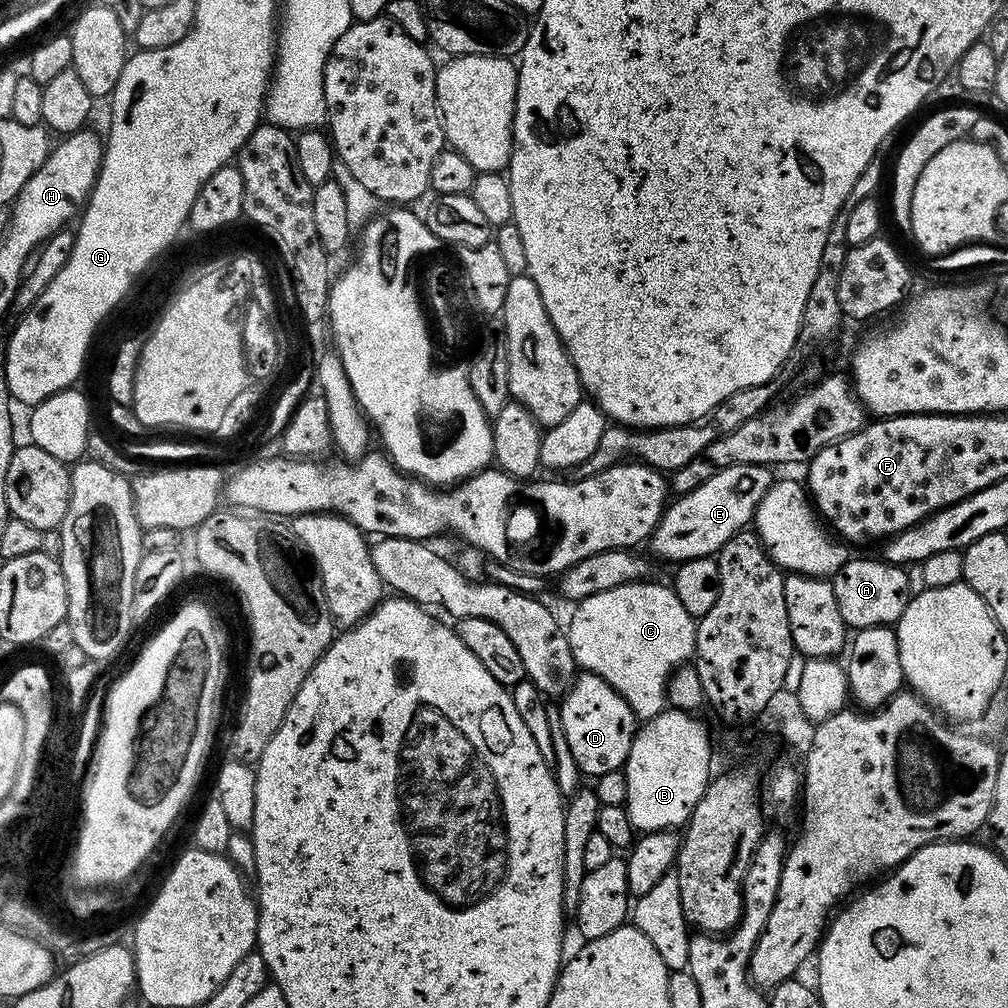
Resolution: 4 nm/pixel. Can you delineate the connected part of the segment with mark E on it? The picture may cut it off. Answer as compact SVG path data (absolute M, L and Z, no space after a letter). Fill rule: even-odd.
M735 464L717 469L702 484L697 483L679 495L682 497L676 502L671 501L665 507L659 523L649 536L649 553L673 564L698 557L713 557L734 534L743 531L753 521L757 506L774 482L771 472L767 465L762 464Z

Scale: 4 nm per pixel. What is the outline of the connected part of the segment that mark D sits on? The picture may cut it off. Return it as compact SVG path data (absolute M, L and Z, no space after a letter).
M581 671L564 693L558 707L570 754L574 754L574 762L578 762L581 774L595 778L610 774L610 770L623 769L636 737L638 721L626 698L622 698L622 694L618 694L610 682L592 672Z

